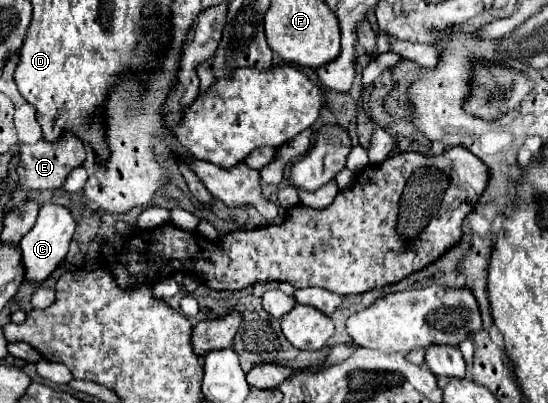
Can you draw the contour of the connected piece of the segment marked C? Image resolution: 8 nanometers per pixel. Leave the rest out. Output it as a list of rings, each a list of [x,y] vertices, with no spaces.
[[[44,204],[38,212],[38,220],[34,228],[20,240],[22,250],[22,264],[24,264],[24,280],[26,282],[42,282],[52,276],[52,272],[62,264],[62,260],[68,254],[68,244],[72,240],[76,222],[68,208],[56,206],[56,204]]]

